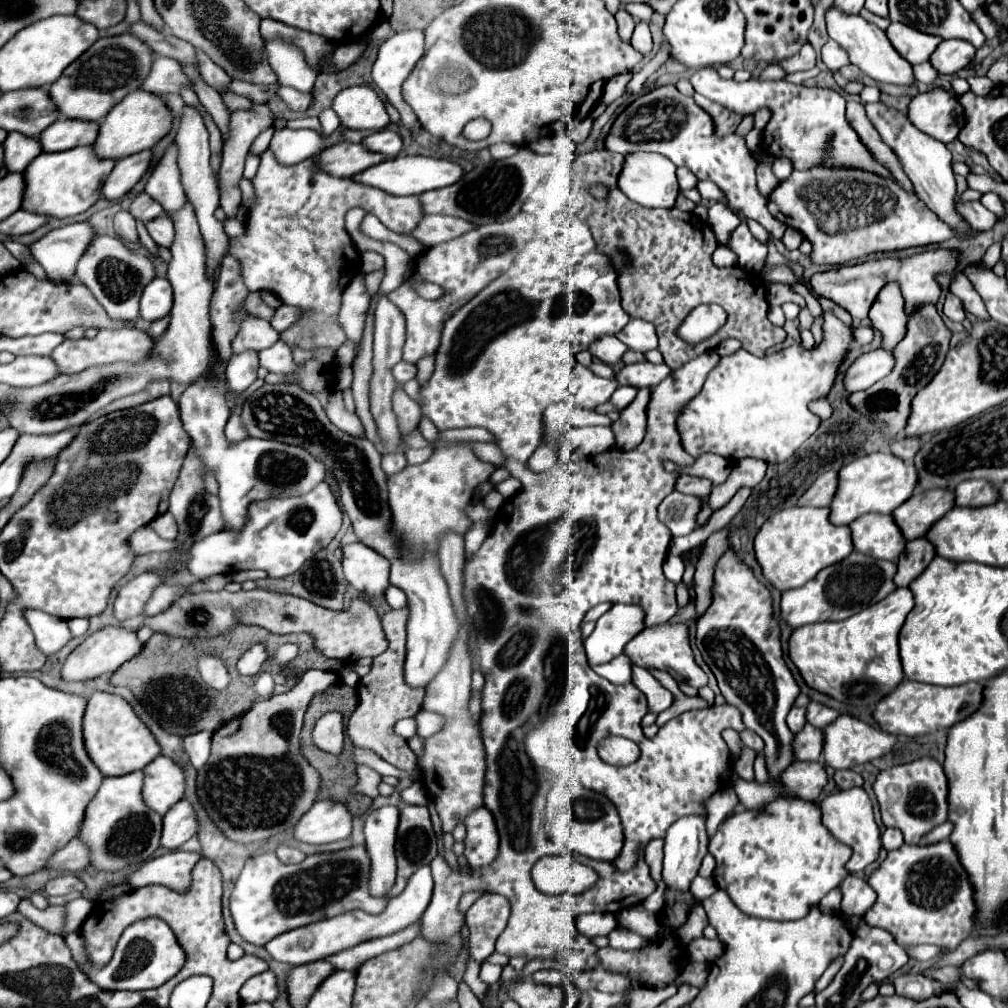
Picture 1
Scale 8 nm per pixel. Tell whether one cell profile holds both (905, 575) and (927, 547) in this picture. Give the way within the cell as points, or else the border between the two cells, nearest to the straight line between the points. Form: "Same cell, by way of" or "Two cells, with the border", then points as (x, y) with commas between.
Same cell, by way of (908, 563)

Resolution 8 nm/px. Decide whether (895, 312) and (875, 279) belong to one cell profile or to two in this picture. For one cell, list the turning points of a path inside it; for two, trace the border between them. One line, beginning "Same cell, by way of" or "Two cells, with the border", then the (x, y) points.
Two cells, with the border (868, 318), (872, 302), (875, 301), (877, 295), (879, 294), (879, 291), (888, 282), (897, 282), (899, 284), (905, 302), (906, 314), (908, 314)

